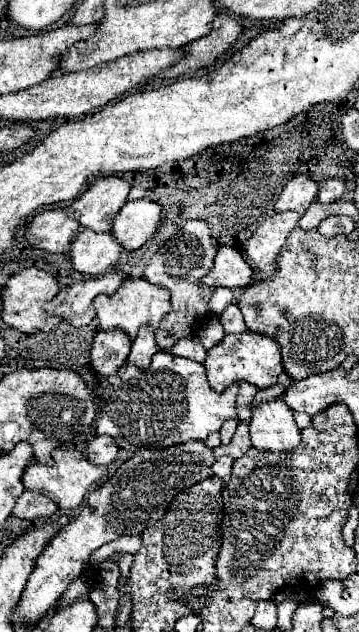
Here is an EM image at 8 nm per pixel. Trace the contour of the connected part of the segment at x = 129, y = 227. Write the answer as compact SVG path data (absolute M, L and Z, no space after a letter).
M135 200L123 204L111 220L111 234L125 250L141 248L155 232L161 218L161 208L151 200Z

